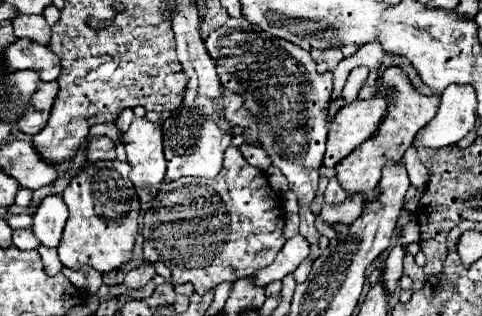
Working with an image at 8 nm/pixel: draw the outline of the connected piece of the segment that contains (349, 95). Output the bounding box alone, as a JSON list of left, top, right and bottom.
[342,67,370,103]

